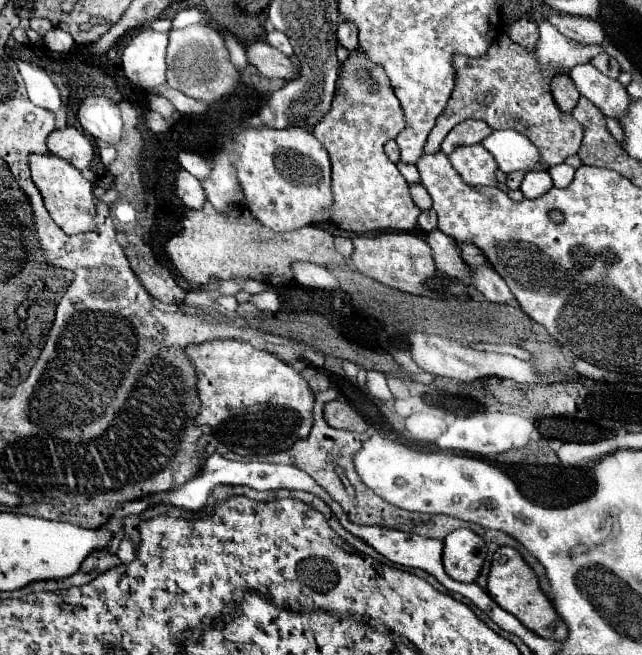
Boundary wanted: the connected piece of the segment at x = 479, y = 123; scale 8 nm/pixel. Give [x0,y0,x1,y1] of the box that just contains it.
[441,120,493,154]

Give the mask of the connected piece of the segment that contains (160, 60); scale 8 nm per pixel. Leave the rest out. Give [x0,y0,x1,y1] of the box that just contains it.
[123,28,167,88]

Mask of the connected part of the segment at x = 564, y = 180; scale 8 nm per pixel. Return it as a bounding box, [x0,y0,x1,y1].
[549,164,575,188]

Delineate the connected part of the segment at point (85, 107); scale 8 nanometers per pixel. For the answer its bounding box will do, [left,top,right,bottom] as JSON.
[77,96,121,144]

